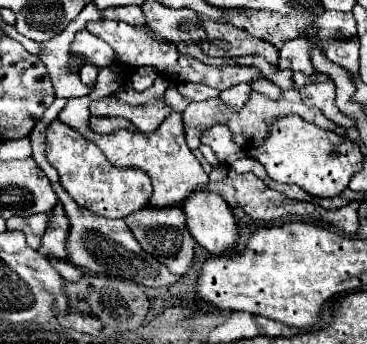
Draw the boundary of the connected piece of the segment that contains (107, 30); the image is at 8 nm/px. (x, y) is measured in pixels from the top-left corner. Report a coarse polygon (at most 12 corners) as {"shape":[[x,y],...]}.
{"shape":[[89,21],[125,69],[151,65],[171,83],[219,91],[261,77],[255,67],[211,67],[157,41],[147,27]]}

